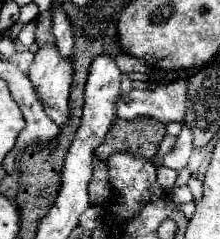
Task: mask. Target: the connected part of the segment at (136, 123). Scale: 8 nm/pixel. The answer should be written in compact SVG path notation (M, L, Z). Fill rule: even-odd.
M152 118L132 120L132 122L116 122L106 140L96 148L96 158L108 162L108 158L116 152L128 152L136 158L152 160L158 152L158 146L166 134L166 126Z

